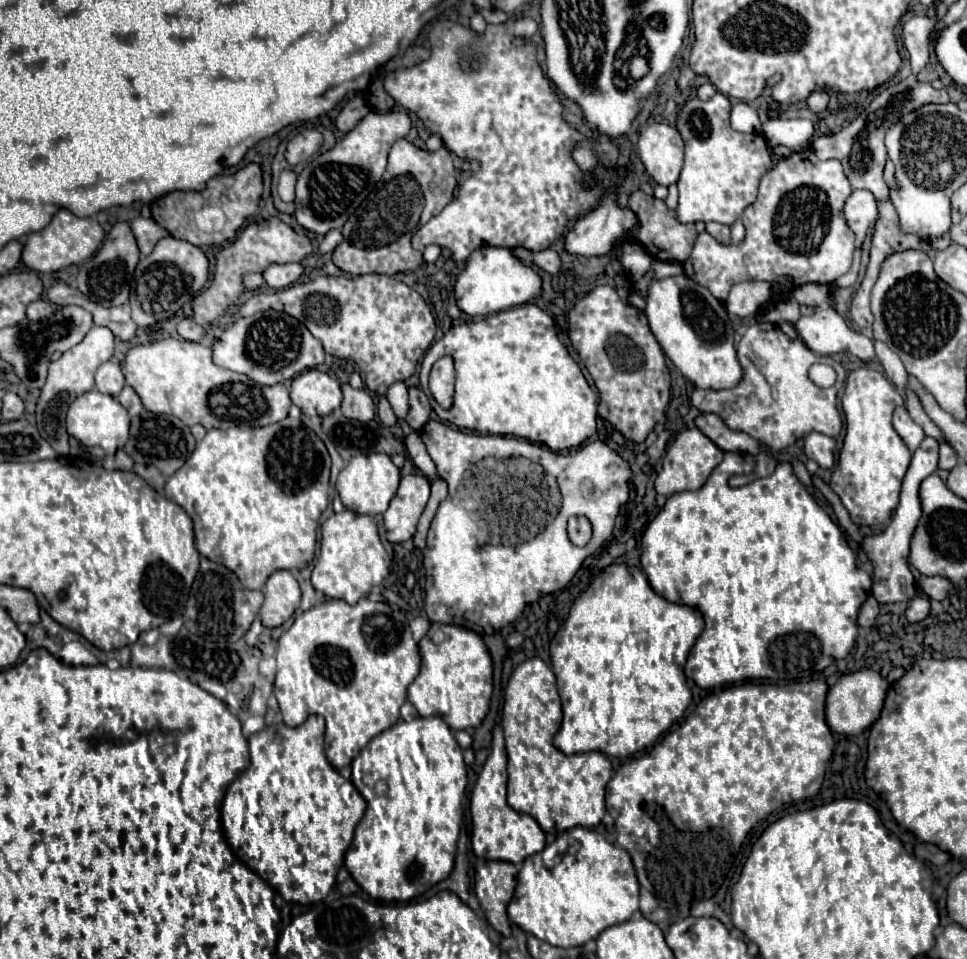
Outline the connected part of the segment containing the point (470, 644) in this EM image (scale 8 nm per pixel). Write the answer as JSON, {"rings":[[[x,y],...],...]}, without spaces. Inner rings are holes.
{"rings":[[[431,624],[419,642],[423,656],[421,672],[407,690],[407,701],[417,708],[421,718],[439,716],[453,730],[477,728],[489,712],[493,692],[493,666],[483,638],[471,630],[451,624]]]}

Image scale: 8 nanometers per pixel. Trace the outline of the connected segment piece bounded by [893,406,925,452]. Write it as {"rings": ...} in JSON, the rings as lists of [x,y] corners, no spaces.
{"rings":[[[905,406],[895,408],[895,412],[893,412],[893,428],[895,428],[895,432],[899,434],[899,438],[907,444],[907,448],[909,448],[911,452],[915,452],[917,446],[919,446],[919,444],[923,442],[923,438],[925,438],[921,426],[917,426],[917,424],[911,420],[909,412],[905,410]]]}

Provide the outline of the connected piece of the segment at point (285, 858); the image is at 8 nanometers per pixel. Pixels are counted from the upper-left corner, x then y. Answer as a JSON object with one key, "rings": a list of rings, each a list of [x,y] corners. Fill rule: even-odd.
{"rings":[[[315,714],[297,728],[289,728],[285,724],[271,724],[251,734],[251,764],[233,780],[221,805],[223,832],[235,858],[249,870],[257,872],[257,876],[261,876],[287,902],[313,904],[329,894],[335,884],[337,870],[343,864],[343,856],[353,840],[355,826],[361,822],[367,808],[357,788],[327,762],[323,734],[325,720]]]}

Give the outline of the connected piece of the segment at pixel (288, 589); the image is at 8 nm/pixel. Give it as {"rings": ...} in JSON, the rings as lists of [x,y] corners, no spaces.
{"rings":[[[277,570],[275,574],[271,574],[263,594],[265,594],[265,602],[259,614],[261,614],[263,626],[267,628],[285,624],[299,608],[299,602],[301,602],[299,584],[289,570]]]}

